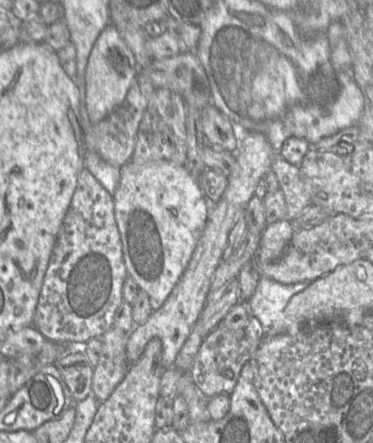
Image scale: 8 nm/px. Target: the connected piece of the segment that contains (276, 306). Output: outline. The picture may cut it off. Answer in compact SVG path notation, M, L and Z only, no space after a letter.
M260 276L253 296L244 303L263 328L269 329L279 318L290 298L306 289L311 282L305 280L295 284L281 284L268 277Z

